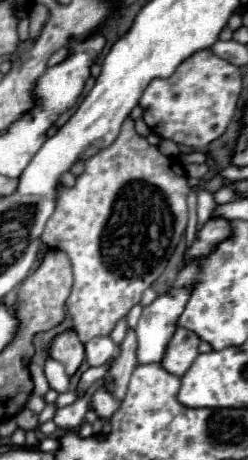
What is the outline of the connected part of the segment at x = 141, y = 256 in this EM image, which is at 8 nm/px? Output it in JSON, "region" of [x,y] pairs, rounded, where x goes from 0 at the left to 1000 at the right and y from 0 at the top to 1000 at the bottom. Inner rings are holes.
{"region":[[[532,259],[500,263],[476,302],[444,320],[347,350],[339,376],[306,389],[290,411],[242,411],[226,459],[194,476],[161,520],[210,541],[258,546],[290,572],[298,620],[266,654],[266,672],[331,741],[363,741],[395,728],[444,728],[476,693],[565,659],[573,637],[669,585],[677,559],[734,524],[758,485],[758,415],[766,407],[750,398],[734,354],[653,337],[637,320],[597,315],[597,307],[540,285]]]}

